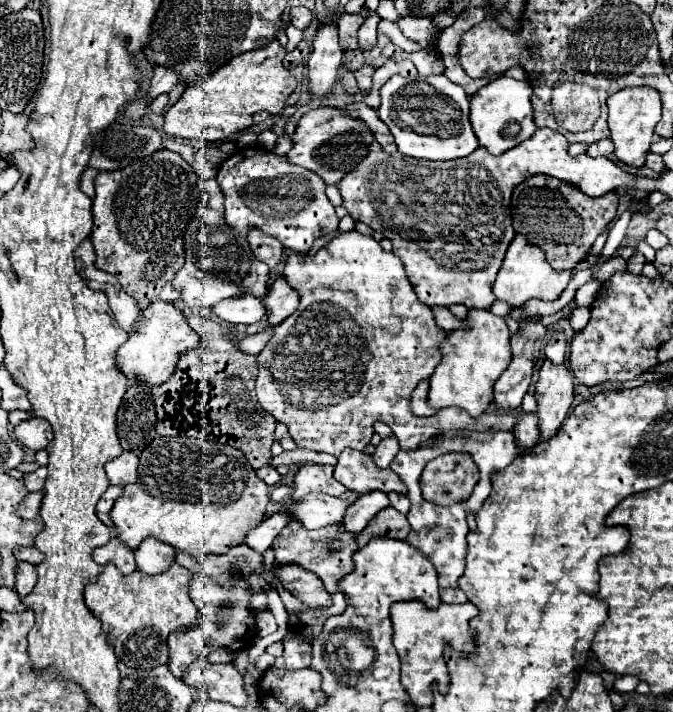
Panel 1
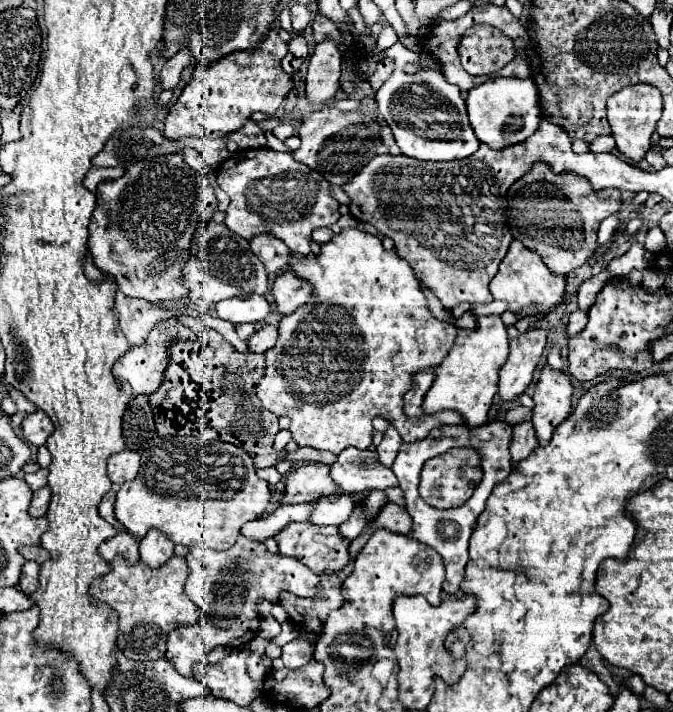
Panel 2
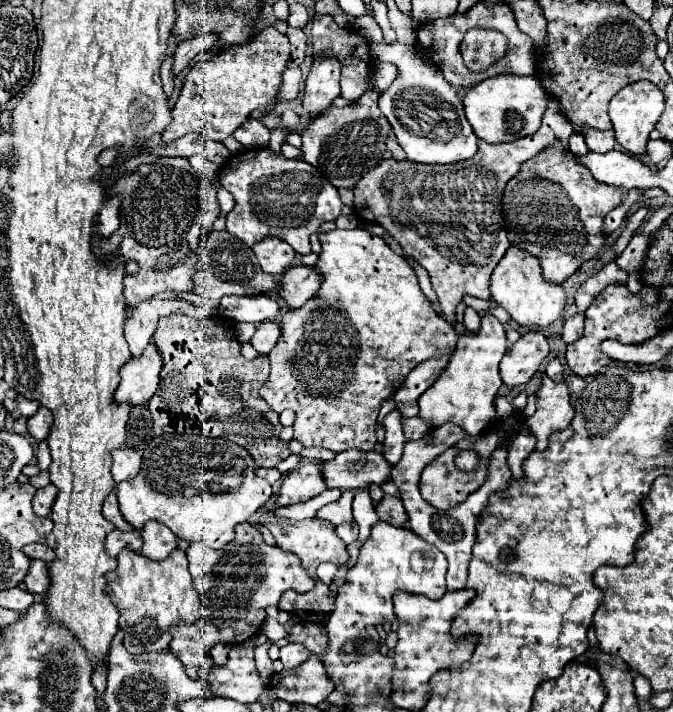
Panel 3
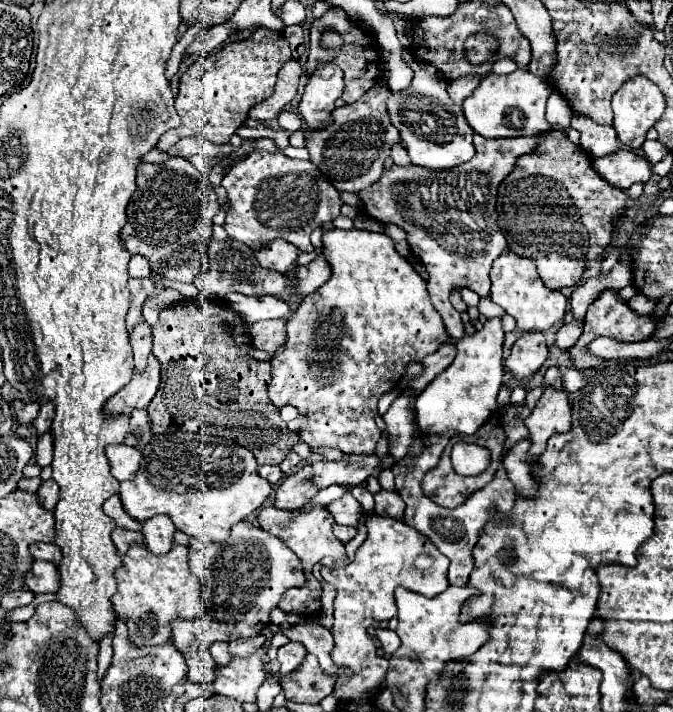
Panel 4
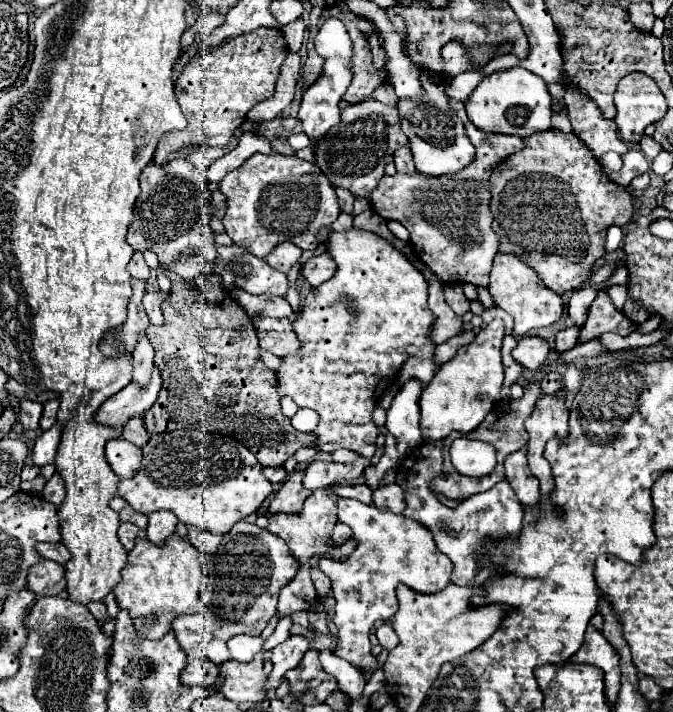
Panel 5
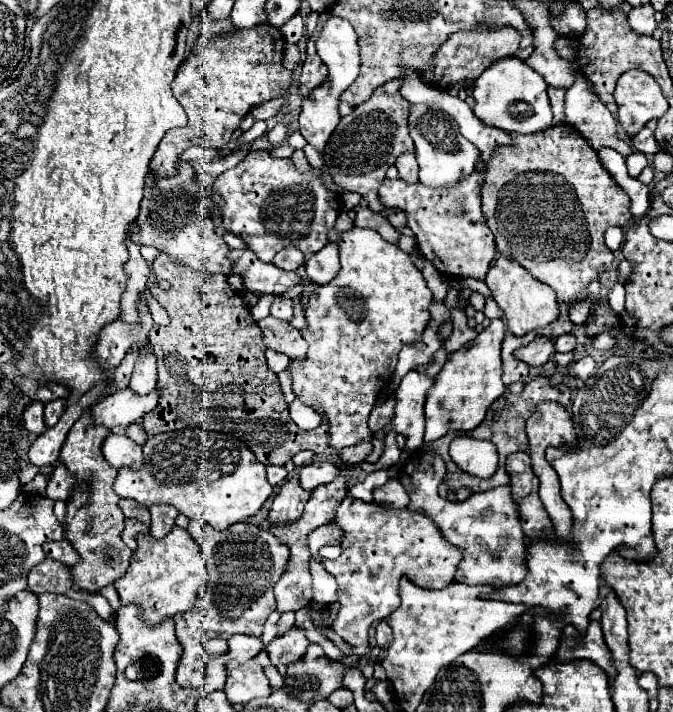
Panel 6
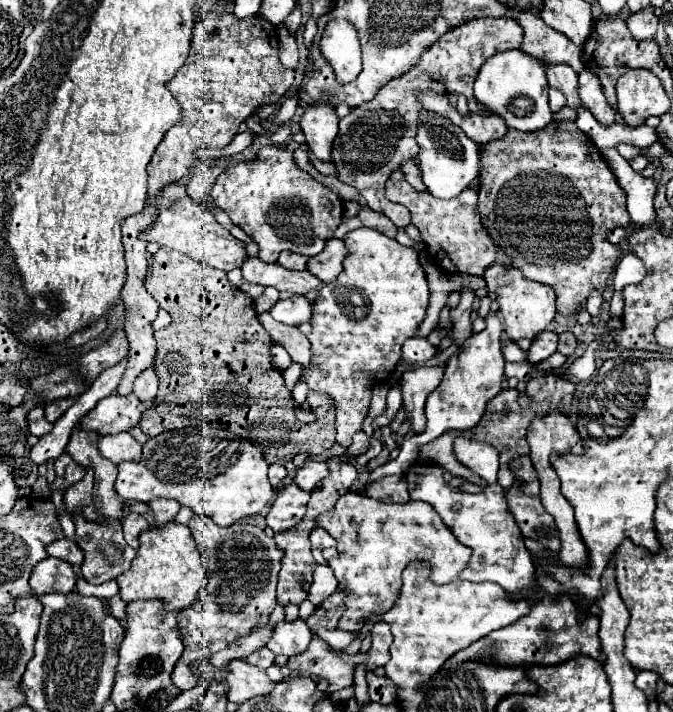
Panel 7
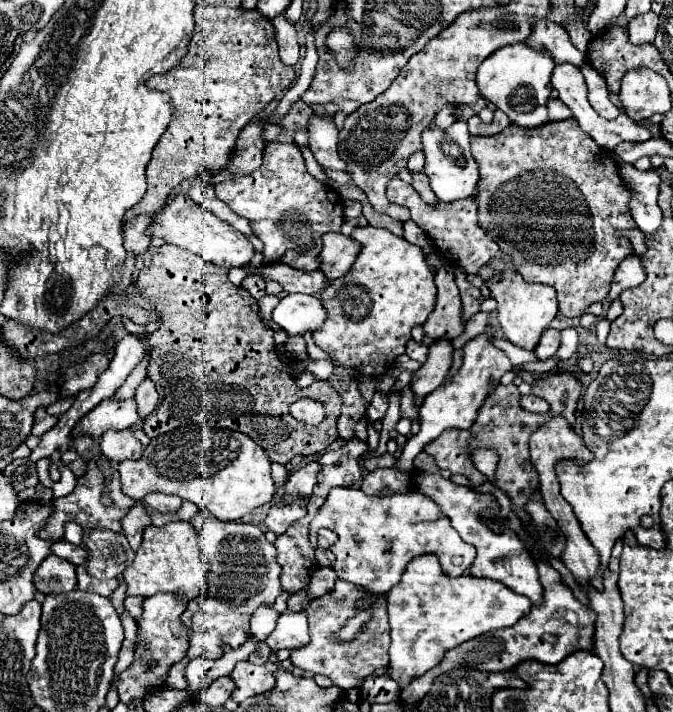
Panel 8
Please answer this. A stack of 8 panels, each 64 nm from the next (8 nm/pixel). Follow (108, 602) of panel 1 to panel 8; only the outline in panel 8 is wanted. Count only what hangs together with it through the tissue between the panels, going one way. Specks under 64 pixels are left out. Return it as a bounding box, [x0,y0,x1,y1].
[122,522,208,600]

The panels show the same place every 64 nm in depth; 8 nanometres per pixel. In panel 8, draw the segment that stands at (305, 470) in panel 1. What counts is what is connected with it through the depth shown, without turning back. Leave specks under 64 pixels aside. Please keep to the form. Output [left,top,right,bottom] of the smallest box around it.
[264,500,306,536]

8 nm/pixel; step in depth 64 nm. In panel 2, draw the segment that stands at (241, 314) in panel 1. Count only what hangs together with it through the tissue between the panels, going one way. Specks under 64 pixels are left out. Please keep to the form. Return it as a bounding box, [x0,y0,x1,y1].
[216,294,272,324]

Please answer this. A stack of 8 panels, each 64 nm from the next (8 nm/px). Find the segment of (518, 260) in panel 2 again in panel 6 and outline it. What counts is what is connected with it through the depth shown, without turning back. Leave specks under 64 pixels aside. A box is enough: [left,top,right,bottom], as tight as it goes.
[486,256,560,336]

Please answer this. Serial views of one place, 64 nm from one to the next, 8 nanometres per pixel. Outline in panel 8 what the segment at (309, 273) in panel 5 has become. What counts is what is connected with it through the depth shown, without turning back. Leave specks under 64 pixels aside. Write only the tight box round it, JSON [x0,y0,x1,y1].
[318,232,360,280]

